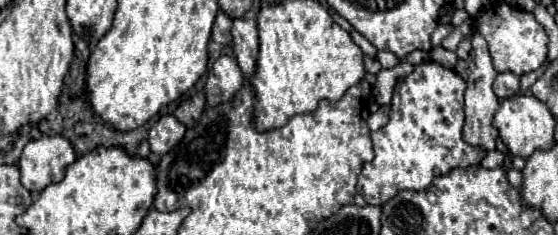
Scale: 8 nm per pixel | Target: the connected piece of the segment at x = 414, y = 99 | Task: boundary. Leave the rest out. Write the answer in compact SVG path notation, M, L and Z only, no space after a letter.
M434 61L416 65L414 73L396 85L390 121L380 131L372 133L376 157L372 163L366 163L358 175L356 191L364 195L366 203L382 205L392 199L396 191L424 191L434 177L446 175L454 167L480 165L486 151L462 139L464 91L466 81L452 69Z

